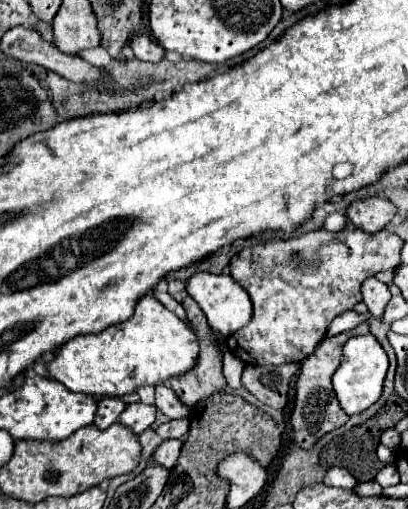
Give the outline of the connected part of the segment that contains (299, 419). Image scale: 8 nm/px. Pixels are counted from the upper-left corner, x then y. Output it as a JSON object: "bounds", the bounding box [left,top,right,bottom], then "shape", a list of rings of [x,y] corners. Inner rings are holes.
{"bounds":[291,322,370,448],"shape":[[[367,322],[360,324],[351,331],[341,332],[336,336],[327,336],[317,348],[315,352],[305,358],[301,362],[301,372],[297,378],[297,400],[295,400],[295,408],[291,414],[291,426],[293,426],[293,442],[297,442],[301,448],[311,448],[323,434],[343,426],[343,422],[347,422],[347,414],[341,410],[333,384],[331,384],[331,376],[335,374],[335,370],[339,368],[341,362],[341,344],[351,338],[351,336],[365,335],[370,332]]]}

